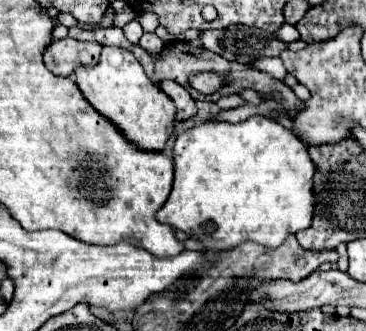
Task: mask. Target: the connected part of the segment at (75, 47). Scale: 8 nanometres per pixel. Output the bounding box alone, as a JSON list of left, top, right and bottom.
[44,39,102,77]

